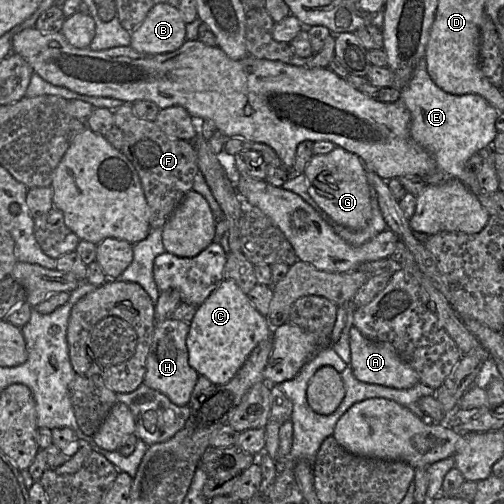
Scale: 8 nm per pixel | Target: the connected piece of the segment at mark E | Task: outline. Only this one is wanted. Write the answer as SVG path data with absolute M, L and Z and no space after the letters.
M425 56L418 62L411 79L400 94L400 101L411 114L412 139L427 150L435 161L434 171L422 178L432 185L457 179L473 193L465 164L473 154L492 147L498 133L495 122L500 112L480 95L454 95L443 91L430 78Z

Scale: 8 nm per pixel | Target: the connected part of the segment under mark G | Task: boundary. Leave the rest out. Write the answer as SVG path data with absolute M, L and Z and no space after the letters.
M335 147L327 154L313 154L303 174L307 179L308 194L317 205L337 224L358 231L367 226L372 215L367 171L368 169L356 154Z

